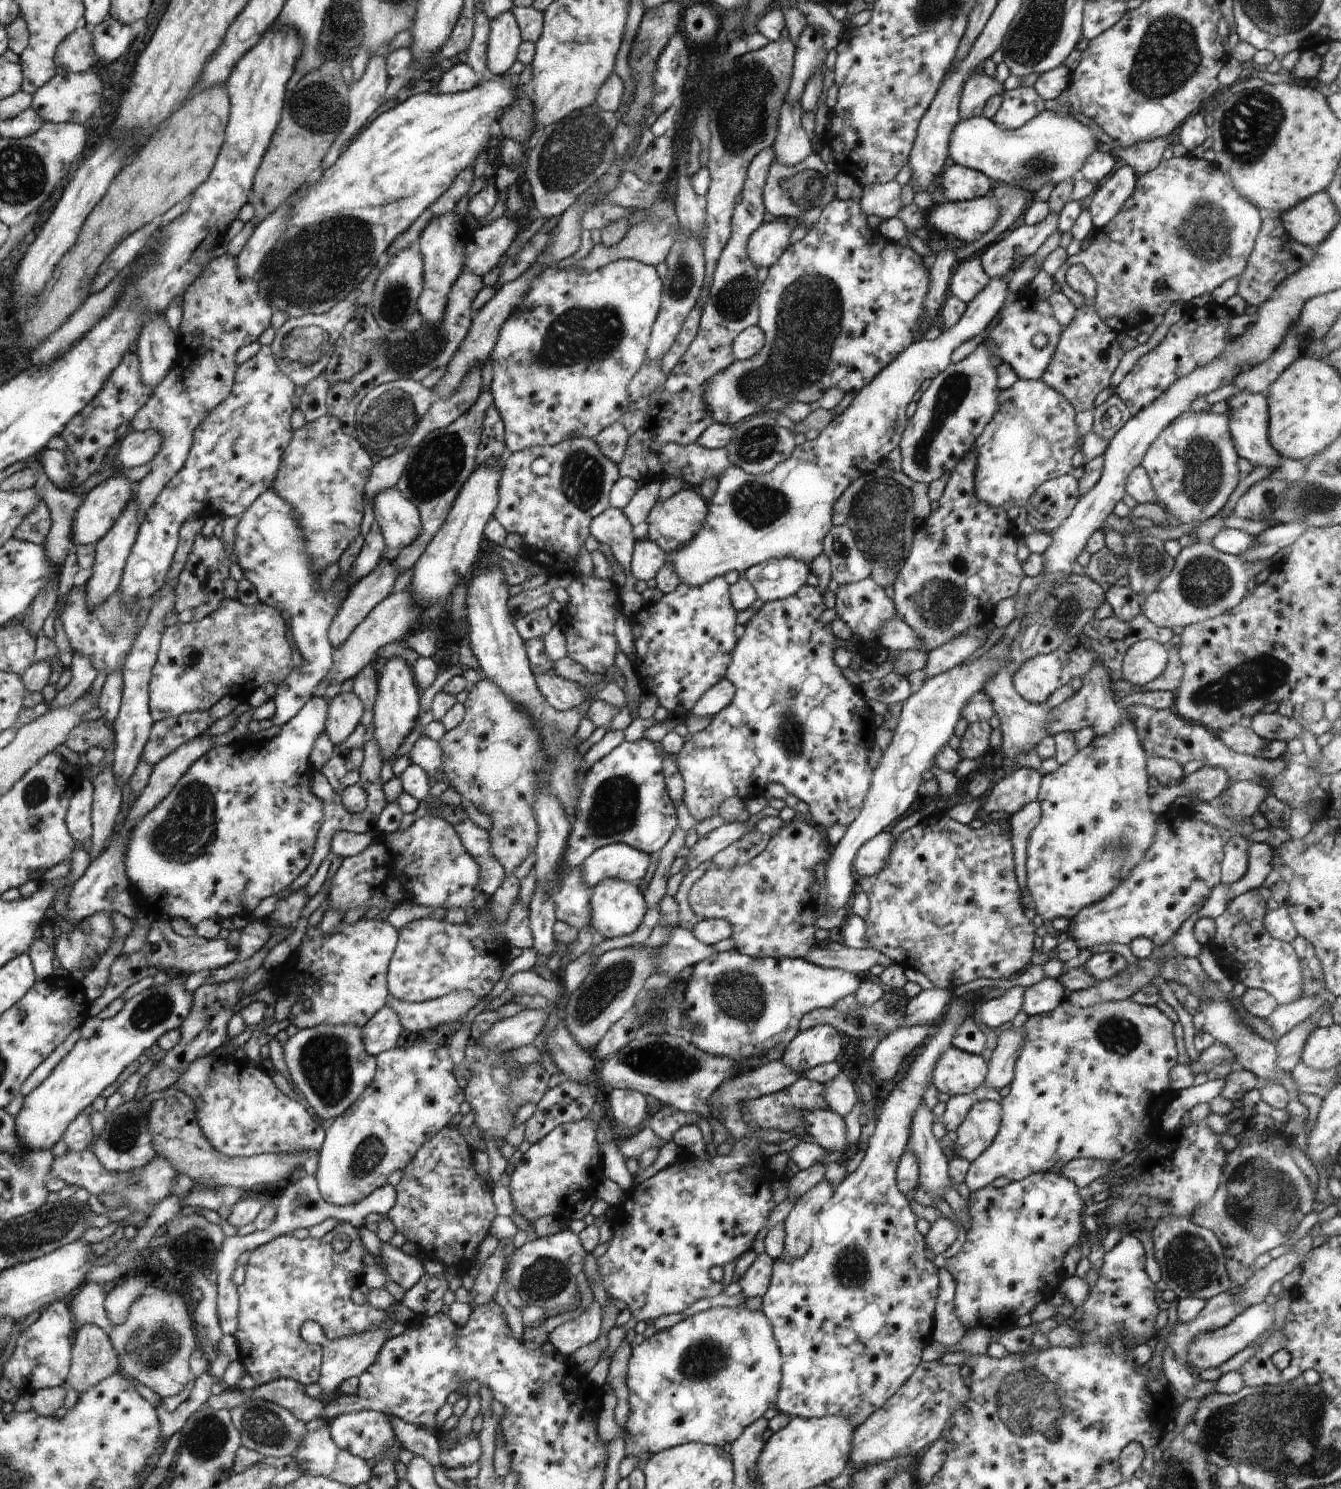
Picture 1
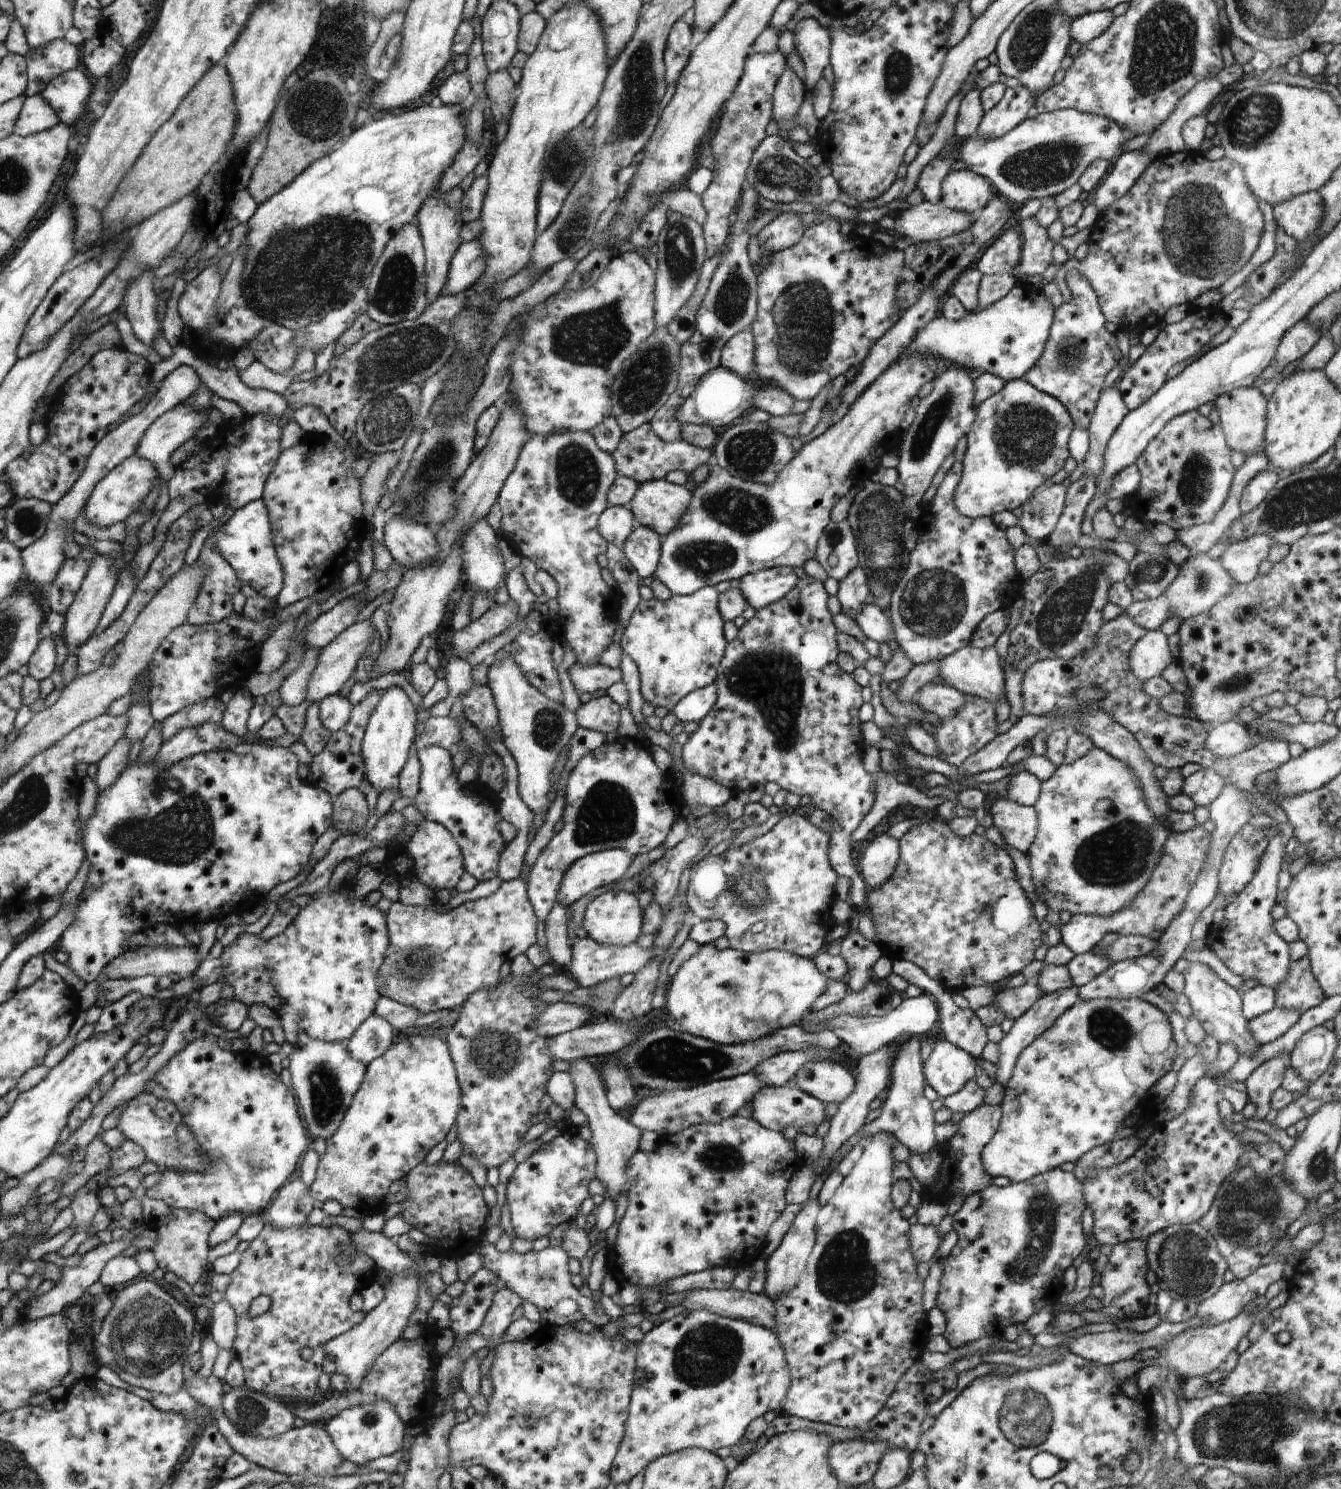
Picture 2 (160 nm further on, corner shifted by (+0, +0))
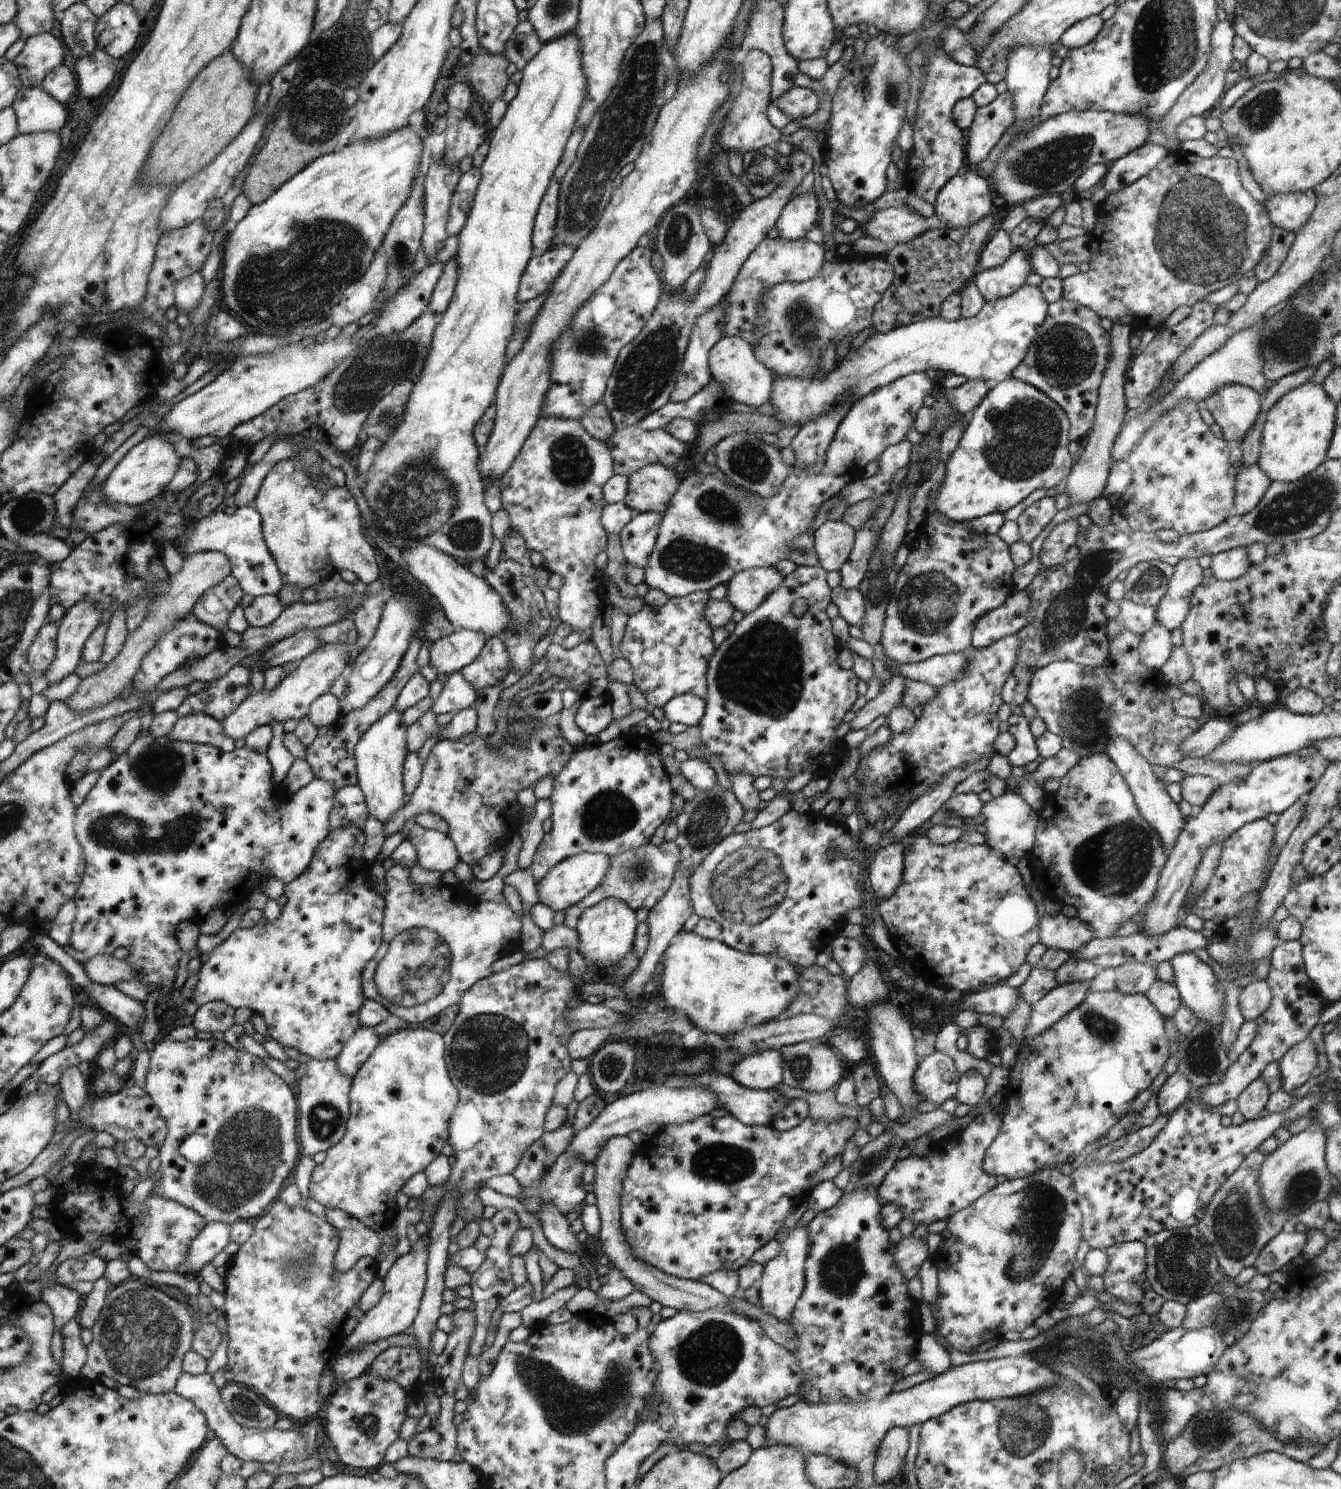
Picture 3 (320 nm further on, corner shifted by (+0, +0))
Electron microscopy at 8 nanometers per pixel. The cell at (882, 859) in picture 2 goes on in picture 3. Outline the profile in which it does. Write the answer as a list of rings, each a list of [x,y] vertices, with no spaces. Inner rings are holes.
[[[886,841],[870,865],[870,884],[878,898],[888,898],[902,882],[904,849],[900,843]]]

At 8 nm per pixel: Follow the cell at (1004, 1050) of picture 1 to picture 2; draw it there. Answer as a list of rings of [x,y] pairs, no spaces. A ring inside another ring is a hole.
[[[1072,985],[1062,990],[1057,990],[1045,995],[1040,995],[1040,998],[1036,999],[1036,1002],[1032,1004],[1028,1010],[1019,1016],[1010,1029],[1005,1034],[1000,1044],[1000,1058],[996,1065],[998,1065],[998,1072],[995,1078],[996,1082],[1001,1083],[1003,1086],[1008,1082],[1008,1079],[1012,1076],[1018,1055],[1027,1047],[1032,1044],[1032,1041],[1036,1040],[1040,1034],[1046,1032],[1062,1014],[1066,1013],[1069,1008],[1072,1008],[1079,998],[1079,987]]]

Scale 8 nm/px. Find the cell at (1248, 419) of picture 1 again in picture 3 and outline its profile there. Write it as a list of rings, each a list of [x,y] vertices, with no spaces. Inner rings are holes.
[[[1229,384],[1221,386],[1214,394],[1206,397],[1200,406],[1210,410],[1225,439],[1232,444],[1236,439],[1243,440],[1243,436],[1254,426],[1261,409],[1261,399],[1259,394],[1249,386]]]

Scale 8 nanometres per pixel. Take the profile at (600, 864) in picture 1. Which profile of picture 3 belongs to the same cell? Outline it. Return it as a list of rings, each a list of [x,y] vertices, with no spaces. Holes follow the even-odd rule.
[[[578,853],[554,865],[540,882],[537,882],[538,900],[544,906],[551,907],[555,912],[566,910],[598,888],[603,878],[607,876],[611,858],[604,853]]]

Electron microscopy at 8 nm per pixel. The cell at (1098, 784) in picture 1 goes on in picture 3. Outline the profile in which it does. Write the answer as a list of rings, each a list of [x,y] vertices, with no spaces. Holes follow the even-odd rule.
[[[1094,753],[1090,756],[1082,757],[1066,776],[1058,780],[1058,785],[1052,792],[1048,792],[1044,797],[1043,808],[1038,812],[1039,818],[1036,825],[1036,840],[1032,847],[1031,854],[1034,856],[1032,864],[1034,888],[1038,888],[1043,894],[1043,898],[1061,903],[1070,904],[1078,912],[1078,918],[1085,922],[1089,937],[1096,939],[1105,939],[1112,937],[1114,932],[1122,925],[1126,924],[1132,917],[1135,917],[1141,911],[1144,911],[1147,904],[1154,898],[1157,889],[1157,882],[1160,878],[1161,870],[1167,861],[1167,852],[1164,850],[1162,841],[1158,833],[1140,814],[1133,794],[1129,789],[1128,783],[1124,780],[1120,769],[1112,762],[1112,759],[1106,754]]]

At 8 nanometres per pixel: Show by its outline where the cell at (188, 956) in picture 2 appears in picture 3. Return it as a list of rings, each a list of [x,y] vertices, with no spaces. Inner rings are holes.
[[[96,955],[81,965],[93,983],[104,986],[112,986],[119,980],[128,980],[135,975],[135,969],[126,959],[115,959],[112,955]]]

